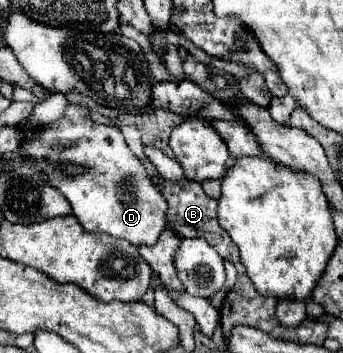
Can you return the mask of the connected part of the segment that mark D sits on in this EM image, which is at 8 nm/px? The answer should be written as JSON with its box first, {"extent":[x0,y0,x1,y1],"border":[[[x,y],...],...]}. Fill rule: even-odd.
{"extent":[19,104,167,246],"border":[[[69,104],[67,114],[59,122],[47,124],[45,132],[39,130],[31,138],[27,138],[19,150],[23,156],[35,160],[41,166],[41,170],[49,174],[51,184],[69,200],[69,204],[73,208],[73,216],[77,216],[77,220],[81,222],[81,226],[85,230],[103,232],[103,234],[109,234],[113,238],[129,240],[133,246],[153,246],[157,242],[159,234],[167,228],[167,200],[151,184],[143,164],[125,144],[123,134],[113,126],[91,122],[87,118],[87,112],[89,110],[85,106]],[[57,162],[73,162],[73,164],[85,166],[87,170],[79,176],[65,176],[65,174],[57,172],[57,168],[55,168]]]}

